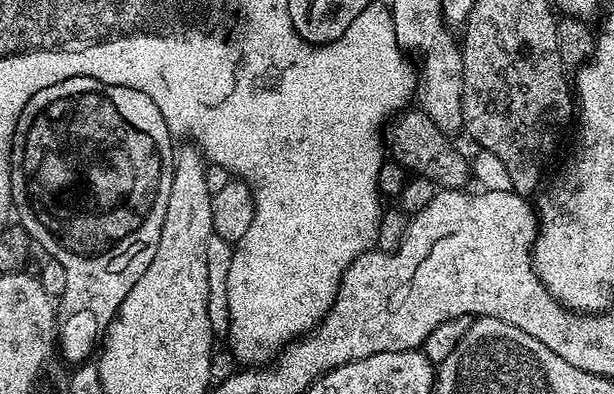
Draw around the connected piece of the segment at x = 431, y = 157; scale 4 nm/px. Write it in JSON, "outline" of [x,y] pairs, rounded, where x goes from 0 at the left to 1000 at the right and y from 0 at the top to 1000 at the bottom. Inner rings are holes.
{"outline":[[[664,274],[640,297],[629,325],[629,376],[637,404],[663,434],[700,452],[712,475],[754,480],[765,457],[767,414],[735,358],[731,338],[720,332],[697,292],[682,274]]]}

